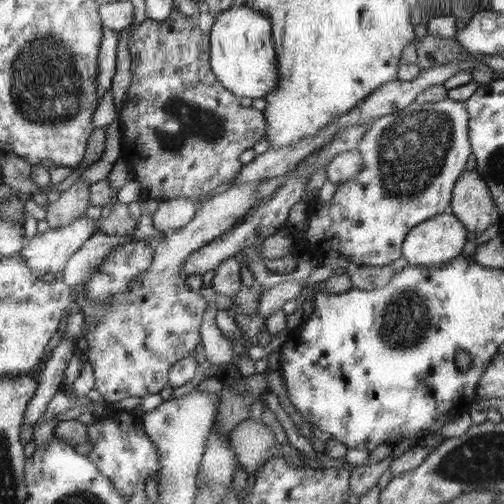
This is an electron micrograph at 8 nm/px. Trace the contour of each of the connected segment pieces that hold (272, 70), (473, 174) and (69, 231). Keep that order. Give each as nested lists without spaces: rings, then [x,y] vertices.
[[[245,4],[221,12],[209,34],[209,63],[217,79],[236,96],[254,99],[272,95],[280,83],[272,22],[265,14]]]
[[[466,171],[458,178],[451,212],[470,232],[482,233],[502,221],[490,188],[478,171]]]
[[[86,214],[80,216],[78,221],[72,222],[69,226],[56,229],[48,229],[44,234],[36,234],[30,238],[29,244],[19,253],[24,257],[24,262],[34,273],[55,274],[64,270],[69,259],[89,240],[94,234],[100,233],[95,230],[98,220],[89,219]]]

